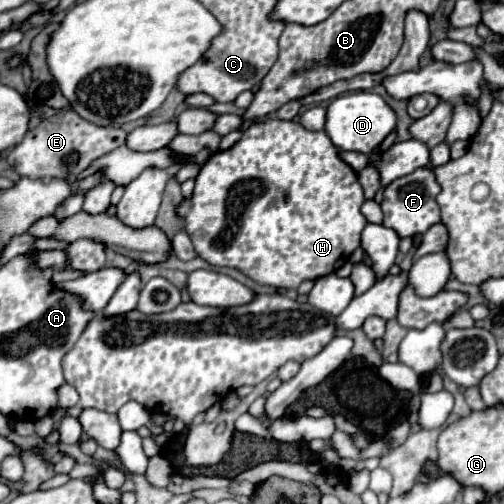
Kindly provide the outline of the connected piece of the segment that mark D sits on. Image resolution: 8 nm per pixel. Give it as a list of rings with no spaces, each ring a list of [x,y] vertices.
[[[354,91],[354,93],[344,93],[330,101],[324,129],[338,149],[358,151],[368,155],[380,147],[386,135],[394,131],[394,127],[396,127],[396,113],[380,95],[368,91]]]

